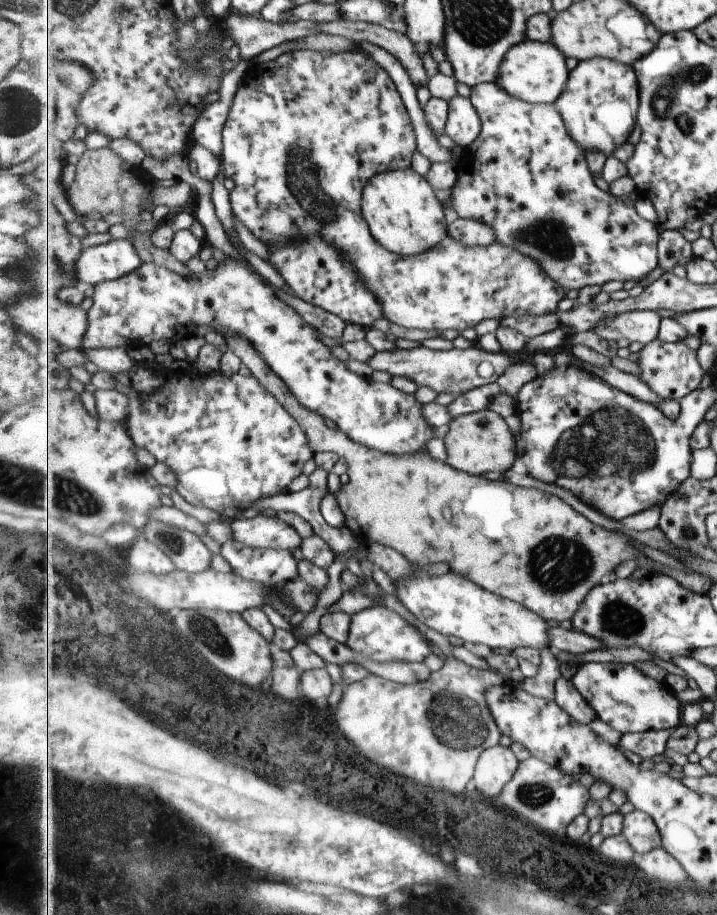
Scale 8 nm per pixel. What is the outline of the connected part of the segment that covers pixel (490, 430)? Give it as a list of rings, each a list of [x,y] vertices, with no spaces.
[[[486,409],[455,418],[444,440],[448,452],[447,461],[458,470],[473,475],[482,476],[496,471],[504,473],[516,464],[518,458],[516,434],[510,429],[506,418],[494,410]]]

